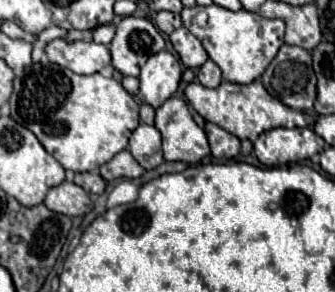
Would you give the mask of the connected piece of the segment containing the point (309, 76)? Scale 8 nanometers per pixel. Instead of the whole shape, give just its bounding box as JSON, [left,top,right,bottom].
[261,44,317,112]

